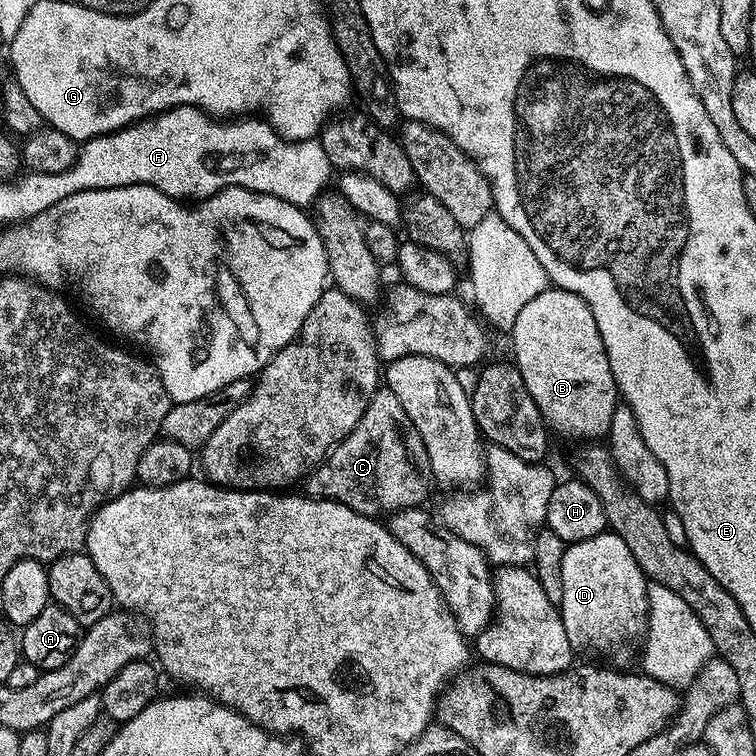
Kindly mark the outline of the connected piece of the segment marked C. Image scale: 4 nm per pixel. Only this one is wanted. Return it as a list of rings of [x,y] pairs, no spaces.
[[[381,386],[370,398],[358,426],[354,426],[354,430],[350,430],[345,440],[337,444],[325,456],[324,461],[308,473],[302,487],[303,491],[313,498],[336,500],[363,516],[387,518],[407,508],[421,507],[428,496],[428,487],[433,487],[433,484],[426,446],[418,430],[414,430],[410,418],[406,418],[406,410],[402,410],[398,394],[394,394],[386,386]]]

